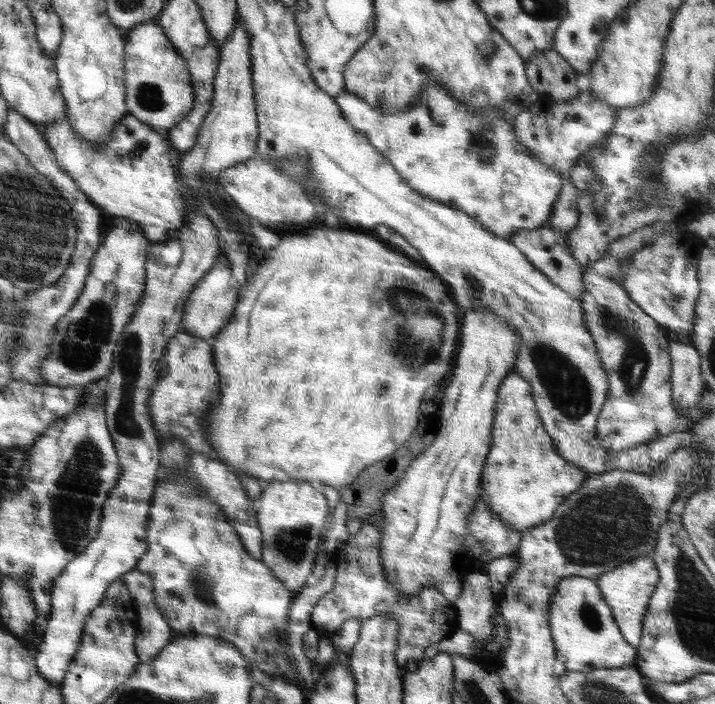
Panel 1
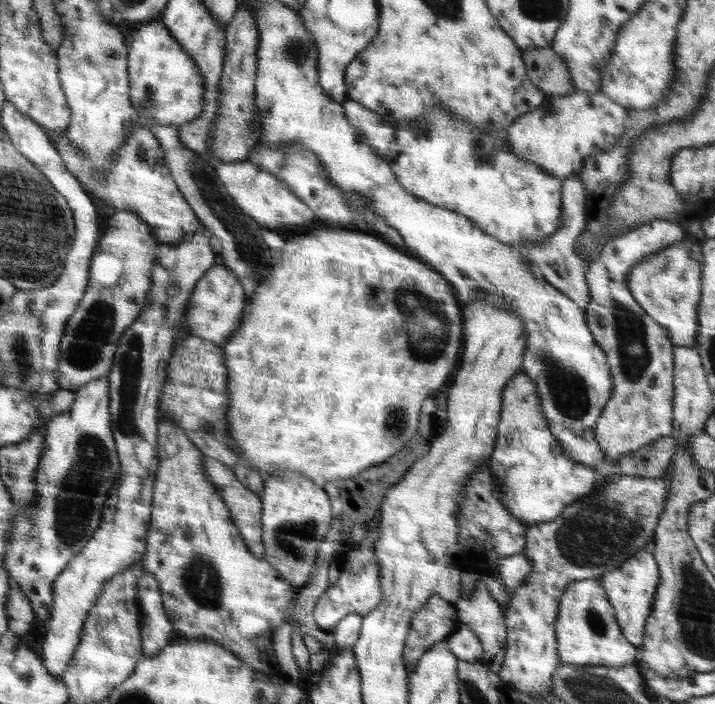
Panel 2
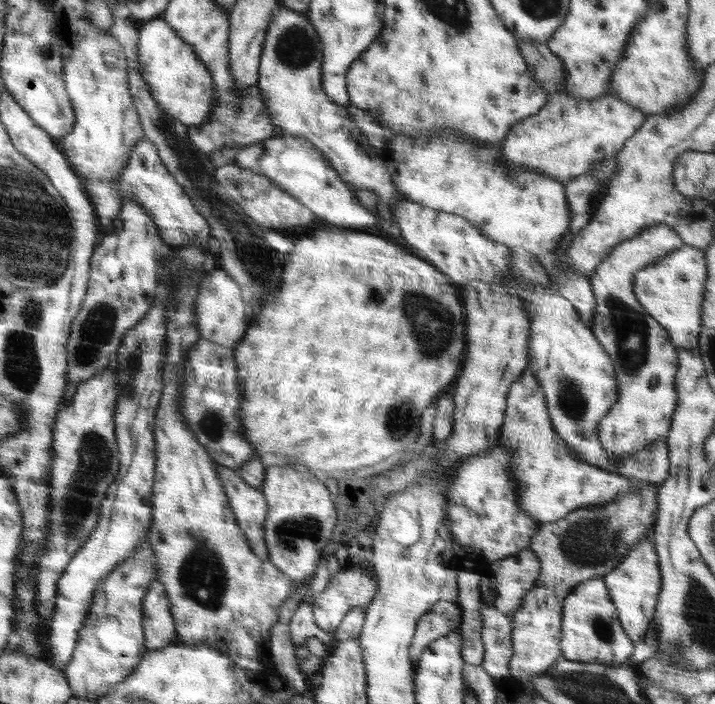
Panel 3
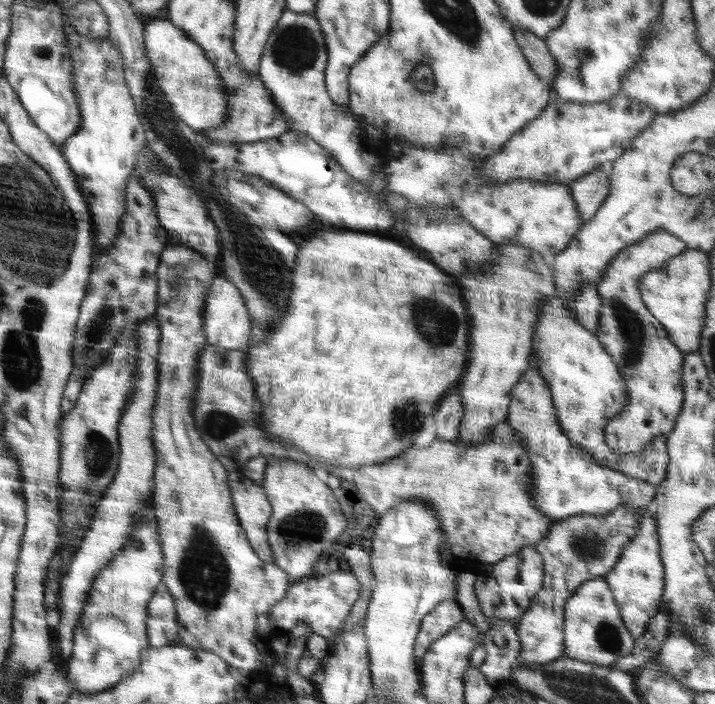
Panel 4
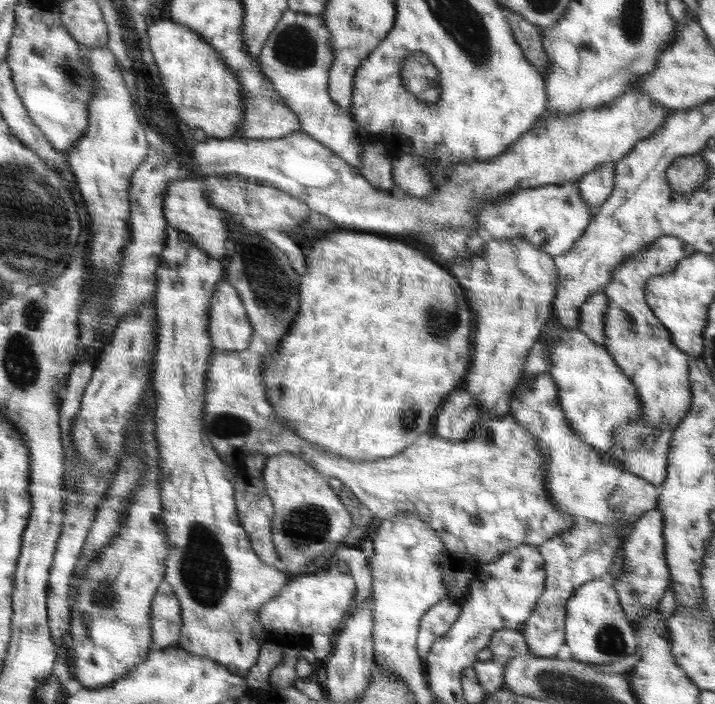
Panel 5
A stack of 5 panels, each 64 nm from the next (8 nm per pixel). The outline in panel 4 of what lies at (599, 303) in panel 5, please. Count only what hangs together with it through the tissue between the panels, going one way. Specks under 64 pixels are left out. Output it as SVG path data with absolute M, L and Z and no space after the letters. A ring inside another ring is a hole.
M582 285L573 298L570 308L575 311L577 321L590 332L597 333L602 301L595 286Z

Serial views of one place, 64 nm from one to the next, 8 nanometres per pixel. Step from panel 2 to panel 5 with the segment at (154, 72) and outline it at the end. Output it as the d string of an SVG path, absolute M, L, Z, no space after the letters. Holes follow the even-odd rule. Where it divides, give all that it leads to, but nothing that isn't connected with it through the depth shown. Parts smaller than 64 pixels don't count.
M169 20L154 21L147 28L149 49L154 57L160 80L177 116L191 129L202 129L208 138L230 139L237 133L237 126L243 117L241 86L235 74L228 70L220 55L194 30L184 24Z

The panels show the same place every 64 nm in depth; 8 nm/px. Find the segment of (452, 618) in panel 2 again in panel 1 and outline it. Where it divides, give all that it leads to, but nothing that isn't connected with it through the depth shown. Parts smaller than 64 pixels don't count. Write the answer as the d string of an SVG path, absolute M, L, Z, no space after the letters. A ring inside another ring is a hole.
M361 522L357 534L348 537L342 562L336 564L335 583L332 590L326 592L314 606L311 623L320 636L331 638L338 632L343 623L352 617L358 622L367 618L387 614L398 621L398 650L396 663L405 668L408 660L420 662L424 658L426 648L439 643L459 631L459 616L453 602L444 598L438 590L425 586L415 597L397 597L401 594L387 579L383 562L381 561L381 542L383 532L373 524Z

